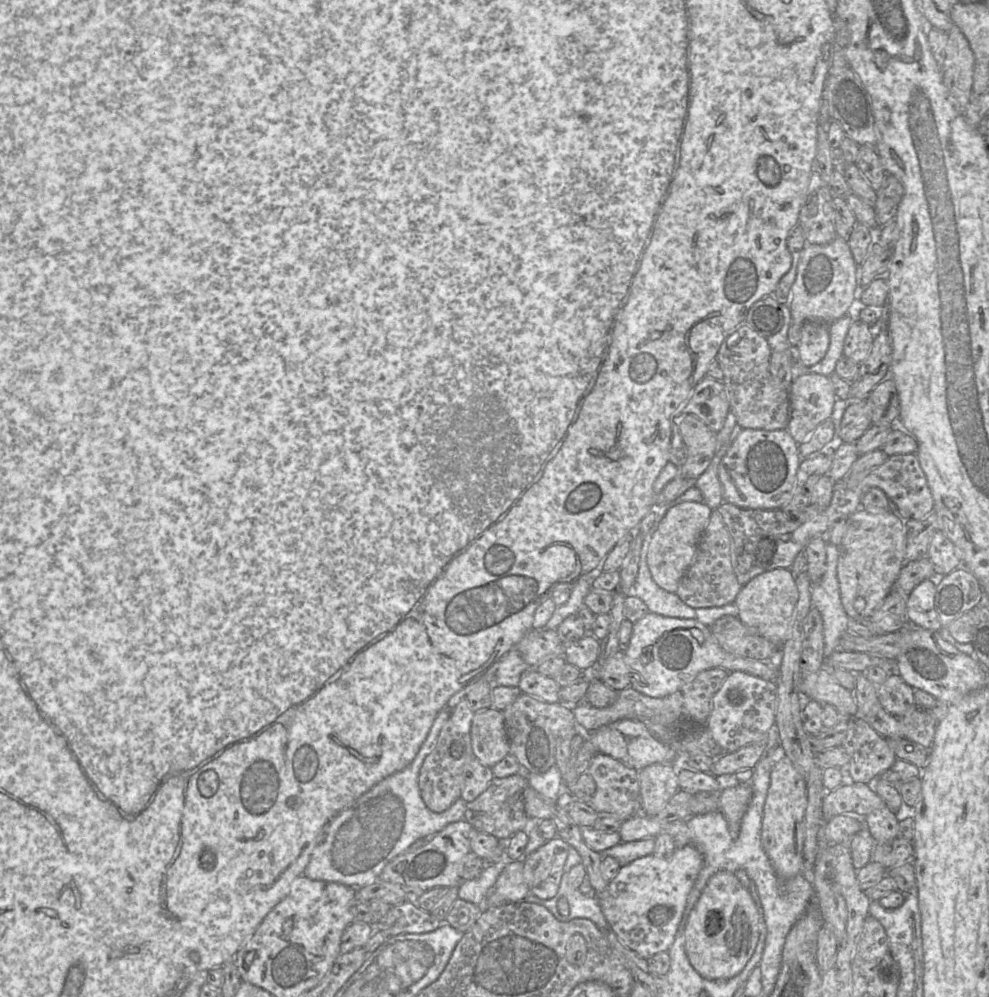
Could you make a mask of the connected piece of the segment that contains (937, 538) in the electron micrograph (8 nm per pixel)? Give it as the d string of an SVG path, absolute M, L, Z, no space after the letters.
M936 531L933 535L928 558L933 563L937 576L945 576L962 566L958 550L942 531Z

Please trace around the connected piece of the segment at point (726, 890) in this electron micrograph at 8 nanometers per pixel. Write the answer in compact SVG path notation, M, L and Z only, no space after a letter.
M720 870L715 873L707 882L694 909L691 911L685 928L685 950L692 967L705 979L726 980L739 974L752 957L759 939L759 914L751 893L745 889L734 873L727 870Z

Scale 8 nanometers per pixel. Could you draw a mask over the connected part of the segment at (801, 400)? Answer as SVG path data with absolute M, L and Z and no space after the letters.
M807 374L790 387L790 419L787 431L797 444L803 443L833 412L836 395L829 376Z

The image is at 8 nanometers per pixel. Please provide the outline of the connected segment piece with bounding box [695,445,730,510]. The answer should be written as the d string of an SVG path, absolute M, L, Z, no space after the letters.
M717 445L717 451L704 473L696 479L695 487L702 494L703 502L712 510L716 510L723 502L722 486L718 477L719 464L730 445Z

